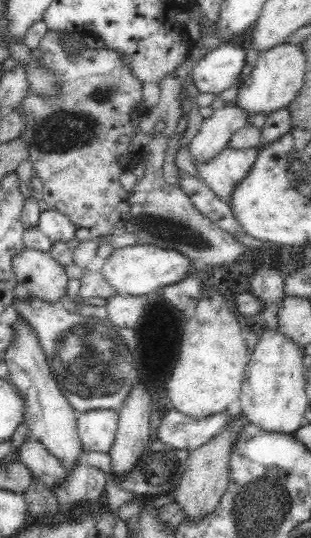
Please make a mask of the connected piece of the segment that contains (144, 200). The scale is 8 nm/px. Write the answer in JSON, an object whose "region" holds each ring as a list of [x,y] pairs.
{"region":[[[173,70],[169,76],[165,76],[160,86],[160,99],[156,106],[149,112],[149,120],[164,124],[163,130],[157,138],[152,138],[149,148],[142,156],[145,170],[144,176],[136,180],[135,184],[128,191],[126,203],[129,204],[128,215],[121,228],[127,234],[134,234],[135,242],[144,245],[155,245],[167,250],[181,252],[189,259],[194,261],[197,258],[204,260],[209,266],[223,266],[239,262],[245,255],[247,248],[232,237],[227,231],[219,228],[210,218],[203,216],[194,206],[189,197],[179,187],[167,183],[163,177],[163,157],[167,148],[167,142],[172,134],[178,130],[181,115],[180,111],[180,78],[177,78],[176,70]]]}

